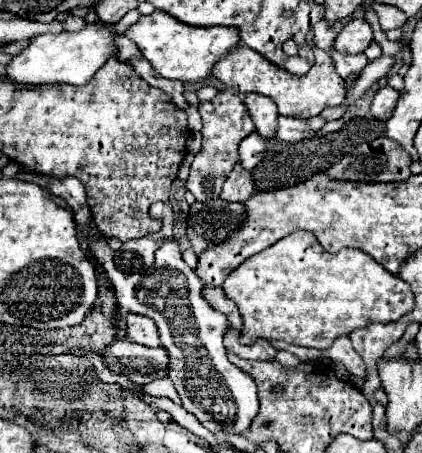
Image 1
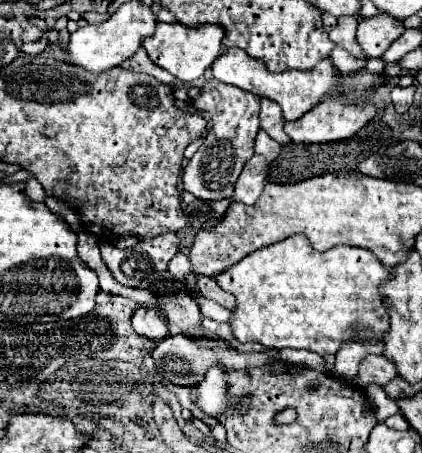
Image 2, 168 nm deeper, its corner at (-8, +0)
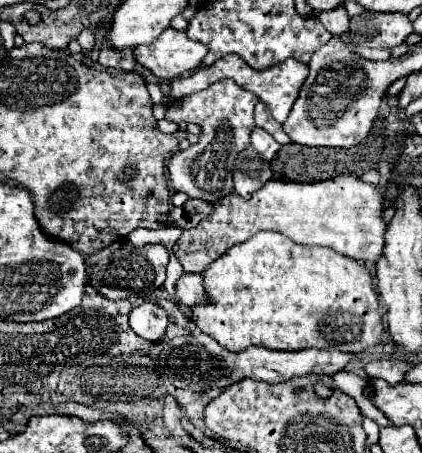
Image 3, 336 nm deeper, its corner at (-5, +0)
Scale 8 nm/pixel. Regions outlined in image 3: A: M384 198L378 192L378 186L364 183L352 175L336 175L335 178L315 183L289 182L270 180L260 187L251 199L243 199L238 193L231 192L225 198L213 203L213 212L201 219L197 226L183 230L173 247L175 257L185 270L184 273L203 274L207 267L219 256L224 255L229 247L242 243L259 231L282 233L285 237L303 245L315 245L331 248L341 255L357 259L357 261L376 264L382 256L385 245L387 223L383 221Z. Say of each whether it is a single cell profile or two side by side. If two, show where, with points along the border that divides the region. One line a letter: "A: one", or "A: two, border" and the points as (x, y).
A: one

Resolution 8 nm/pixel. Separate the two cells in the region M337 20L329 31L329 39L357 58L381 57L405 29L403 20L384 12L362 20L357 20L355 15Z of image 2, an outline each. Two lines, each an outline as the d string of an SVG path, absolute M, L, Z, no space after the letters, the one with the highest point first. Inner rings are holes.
M384 12L375 17L359 20L356 40L362 49L363 56L381 57L390 44L404 32L402 21Z
M355 15L340 17L337 20L329 31L329 39L335 43L335 46L340 46L347 53L351 53L352 57L362 58L363 52L356 40L359 20Z

